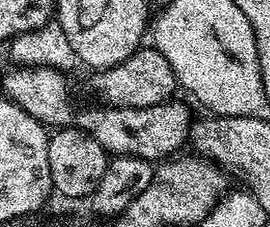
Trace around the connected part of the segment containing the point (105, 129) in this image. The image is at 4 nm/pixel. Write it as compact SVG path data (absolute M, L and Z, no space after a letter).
M166 99L154 107L141 109L84 109L77 115L75 124L98 139L112 157L137 157L149 163L160 163L179 154L179 149L190 141L194 116L182 102L176 100Z

